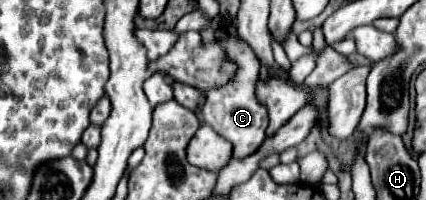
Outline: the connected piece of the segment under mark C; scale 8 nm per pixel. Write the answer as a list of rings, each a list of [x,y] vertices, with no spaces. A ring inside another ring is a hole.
[[[228,36],[222,42],[222,48],[230,60],[238,62],[238,72],[234,74],[234,80],[228,82],[226,86],[206,92],[202,116],[218,134],[222,134],[228,142],[232,142],[232,158],[242,160],[242,158],[254,154],[266,138],[268,114],[266,114],[266,108],[254,96],[254,86],[256,86],[256,80],[260,74],[260,62],[258,62],[254,50],[250,50],[250,46],[242,38]]]

